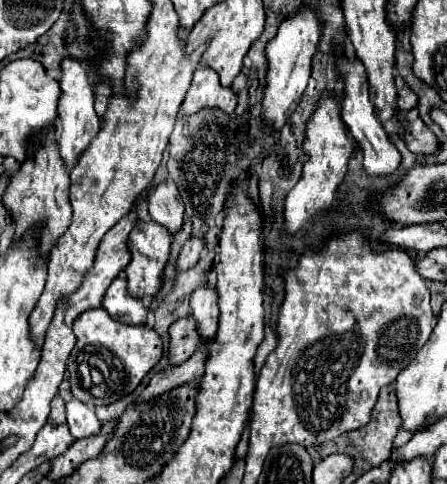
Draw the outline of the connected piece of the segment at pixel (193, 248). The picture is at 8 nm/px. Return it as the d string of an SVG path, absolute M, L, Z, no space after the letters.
M197 237L189 239L189 241L183 245L183 249L179 251L179 257L177 257L177 261L175 261L175 269L177 269L177 271L185 271L185 269L193 267L193 265L199 261L199 255L201 255L203 247L205 247L203 239L197 239Z

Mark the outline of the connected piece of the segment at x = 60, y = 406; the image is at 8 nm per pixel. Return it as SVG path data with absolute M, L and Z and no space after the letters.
M57 395L51 401L51 413L49 413L49 421L51 425L63 425L65 423L65 401Z

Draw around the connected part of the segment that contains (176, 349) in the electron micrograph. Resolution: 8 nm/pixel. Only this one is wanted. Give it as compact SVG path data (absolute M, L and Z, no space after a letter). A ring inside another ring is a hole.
M187 315L179 321L175 321L171 327L169 327L169 361L171 365L179 365L179 363L185 363L195 347L199 345L199 333L197 333L197 325L195 325L195 319L193 315Z

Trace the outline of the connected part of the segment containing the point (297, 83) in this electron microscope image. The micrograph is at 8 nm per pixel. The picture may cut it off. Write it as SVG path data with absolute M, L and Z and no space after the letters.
M295 13L293 17L289 17L289 21L281 23L277 37L267 45L269 71L267 71L267 89L263 97L263 117L275 129L281 129L285 119L299 105L299 99L311 75L311 57L317 51L319 37L321 37L321 23L317 21L315 13Z

